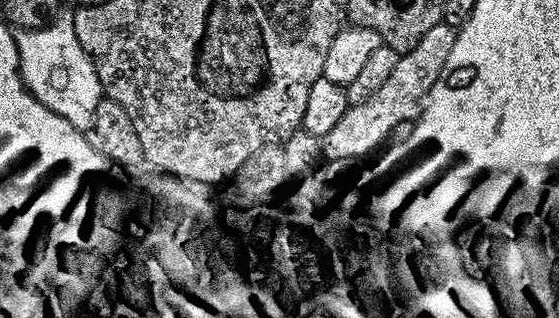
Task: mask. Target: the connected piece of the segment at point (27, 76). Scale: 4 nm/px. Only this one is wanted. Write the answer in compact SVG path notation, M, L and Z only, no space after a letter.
M71 18L59 19L49 22L47 27L24 29L16 35L20 75L30 94L42 101L42 105L66 117L66 121L70 121L78 130L87 132L92 125L94 109L98 109L102 98L98 73L92 58L84 52L74 33Z

